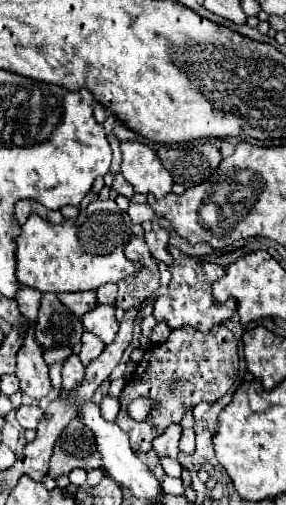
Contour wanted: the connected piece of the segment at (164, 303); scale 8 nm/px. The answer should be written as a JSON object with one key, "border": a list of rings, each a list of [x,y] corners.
{"border":[[[170,247],[170,255],[174,257],[174,263],[170,265],[172,281],[168,285],[168,293],[154,299],[154,317],[156,317],[156,321],[166,321],[168,327],[172,327],[172,329],[190,325],[190,327],[194,327],[202,333],[210,333],[210,329],[214,325],[220,325],[226,319],[230,319],[232,313],[237,309],[236,301],[229,299],[225,303],[218,303],[212,297],[212,283],[214,283],[214,279],[224,277],[224,269],[220,265],[188,257],[176,247]]]}

